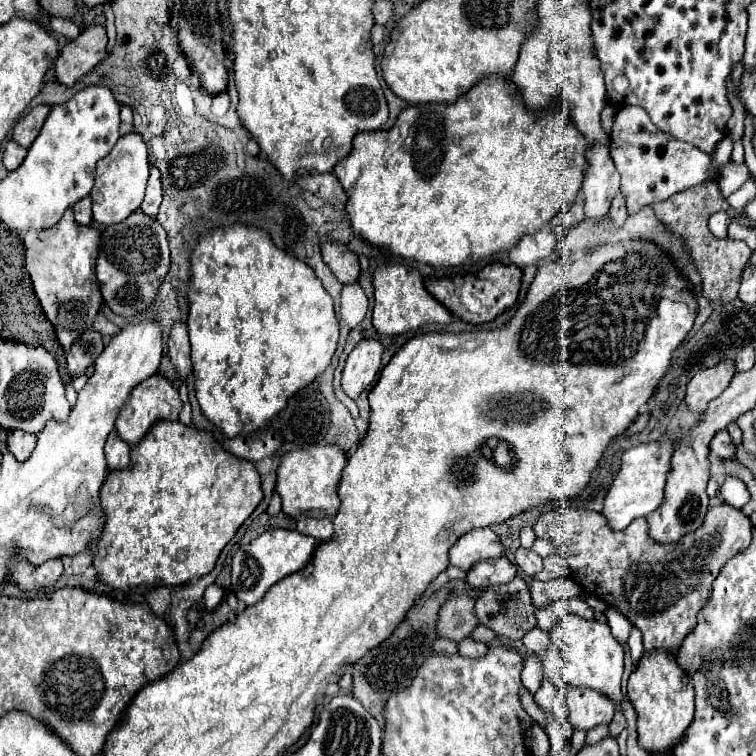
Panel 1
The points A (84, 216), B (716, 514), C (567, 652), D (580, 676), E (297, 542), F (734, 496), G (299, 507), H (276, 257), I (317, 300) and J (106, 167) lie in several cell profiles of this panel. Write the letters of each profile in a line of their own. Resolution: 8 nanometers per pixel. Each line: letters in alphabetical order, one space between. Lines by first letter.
A
B
C D
E
F
G
H I
J

